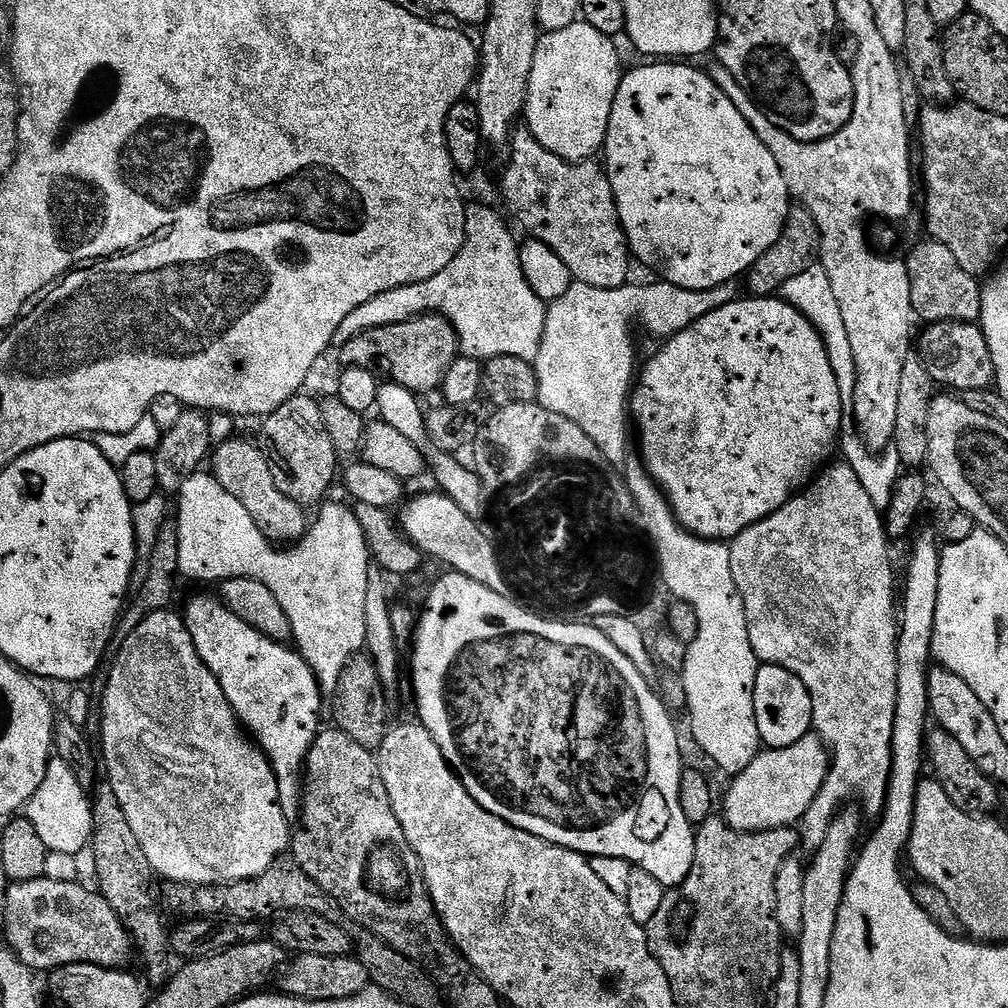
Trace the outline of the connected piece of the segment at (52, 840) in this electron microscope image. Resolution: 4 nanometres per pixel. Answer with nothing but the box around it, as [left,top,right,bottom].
[26,758,92,856]

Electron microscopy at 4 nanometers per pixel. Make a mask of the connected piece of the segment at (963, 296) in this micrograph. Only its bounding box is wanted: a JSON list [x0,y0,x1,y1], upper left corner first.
[905,238,982,324]

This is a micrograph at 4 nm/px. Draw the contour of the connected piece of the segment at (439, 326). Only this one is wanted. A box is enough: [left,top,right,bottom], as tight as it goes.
[338,314,458,394]

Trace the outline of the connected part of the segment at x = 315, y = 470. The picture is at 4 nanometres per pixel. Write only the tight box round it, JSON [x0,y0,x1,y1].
[258,395,338,506]

